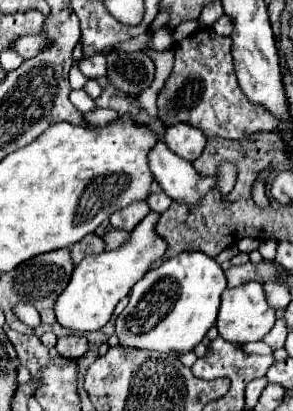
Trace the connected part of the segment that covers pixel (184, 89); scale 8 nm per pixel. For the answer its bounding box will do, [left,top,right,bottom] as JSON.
[157,27,277,139]

